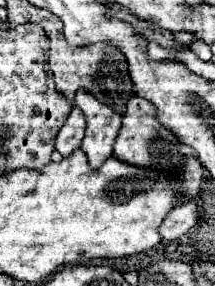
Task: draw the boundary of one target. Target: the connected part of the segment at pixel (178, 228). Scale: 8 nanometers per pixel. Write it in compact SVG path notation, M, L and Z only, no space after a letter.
M184 202L184 204L176 206L174 210L170 210L170 214L166 214L166 218L164 218L164 222L162 222L158 232L162 234L164 242L178 240L192 226L196 226L196 222L198 222L196 204L194 202Z

